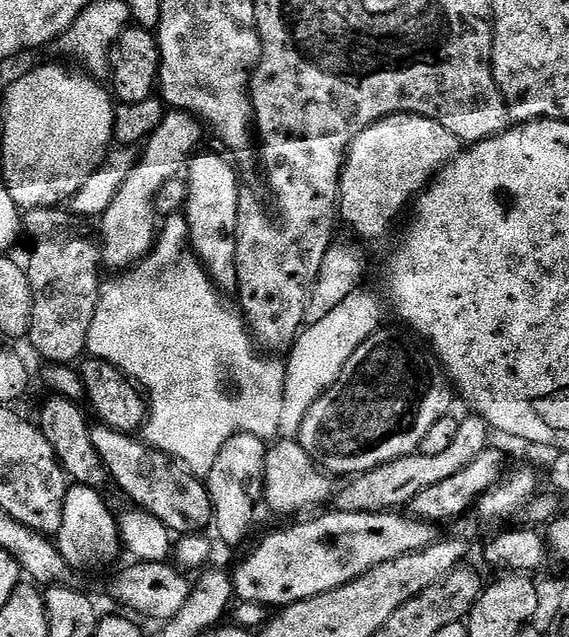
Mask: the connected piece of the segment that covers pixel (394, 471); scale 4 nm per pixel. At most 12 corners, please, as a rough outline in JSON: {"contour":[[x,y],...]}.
{"contour":[[468,414],[443,454],[394,458],[335,495],[338,512],[395,512],[489,447]]}

